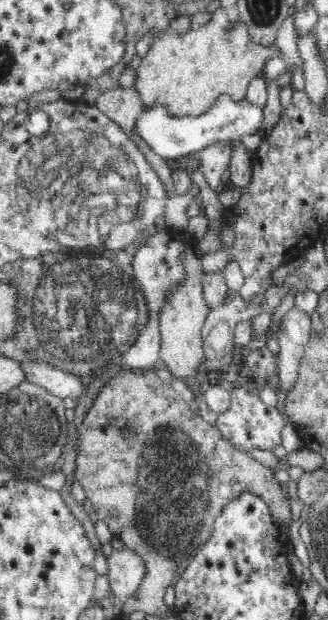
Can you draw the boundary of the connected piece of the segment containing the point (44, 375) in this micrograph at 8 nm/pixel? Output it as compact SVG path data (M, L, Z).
M19 359L21 370L25 380L38 384L49 390L55 396L65 399L81 397L85 393L85 384L74 373L68 373L64 369L58 369L44 361L23 361Z

